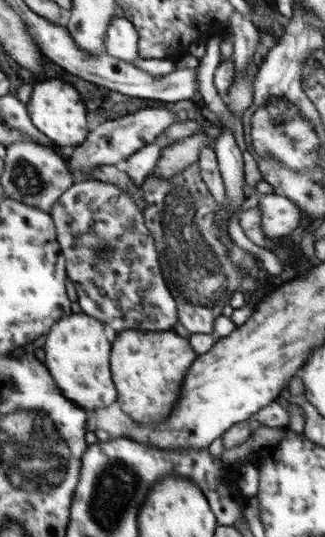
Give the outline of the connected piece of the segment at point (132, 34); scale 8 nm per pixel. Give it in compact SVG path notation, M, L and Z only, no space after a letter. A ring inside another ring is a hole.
M112 16L103 37L103 44L111 56L133 63L138 55L138 32L125 17Z

